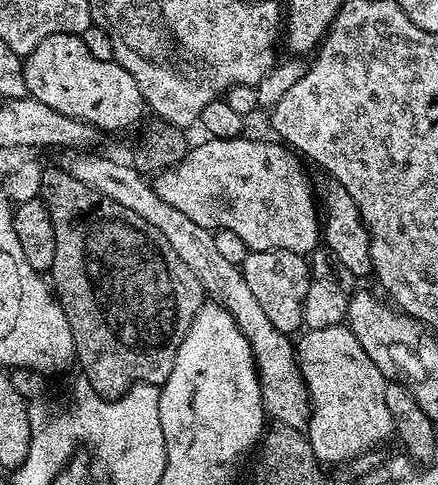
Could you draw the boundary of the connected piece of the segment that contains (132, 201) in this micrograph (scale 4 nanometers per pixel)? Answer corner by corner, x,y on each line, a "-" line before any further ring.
62,150
57,153
57,167
63,168
76,182
84,182
84,186
95,188
104,198
112,198
112,202
120,202
120,206
128,206
132,214
140,214
180,254
187,264
188,270
196,274
202,283
202,291
213,303
222,305
232,314
236,326
248,338
250,349
254,355
254,365
258,367
258,381
262,387
262,404
266,407
266,415
271,421
287,424
299,430
305,429
310,419
310,391
298,369
298,353
296,344
287,333
276,330
272,322
268,322
268,314
264,314
260,302
248,290
248,282
244,282
239,265
225,260
216,250
214,232
204,226
196,226
192,218
180,214
176,206
168,206
160,194
156,194
153,183
145,180
136,169
122,160
113,160
110,156
97,156
94,150

